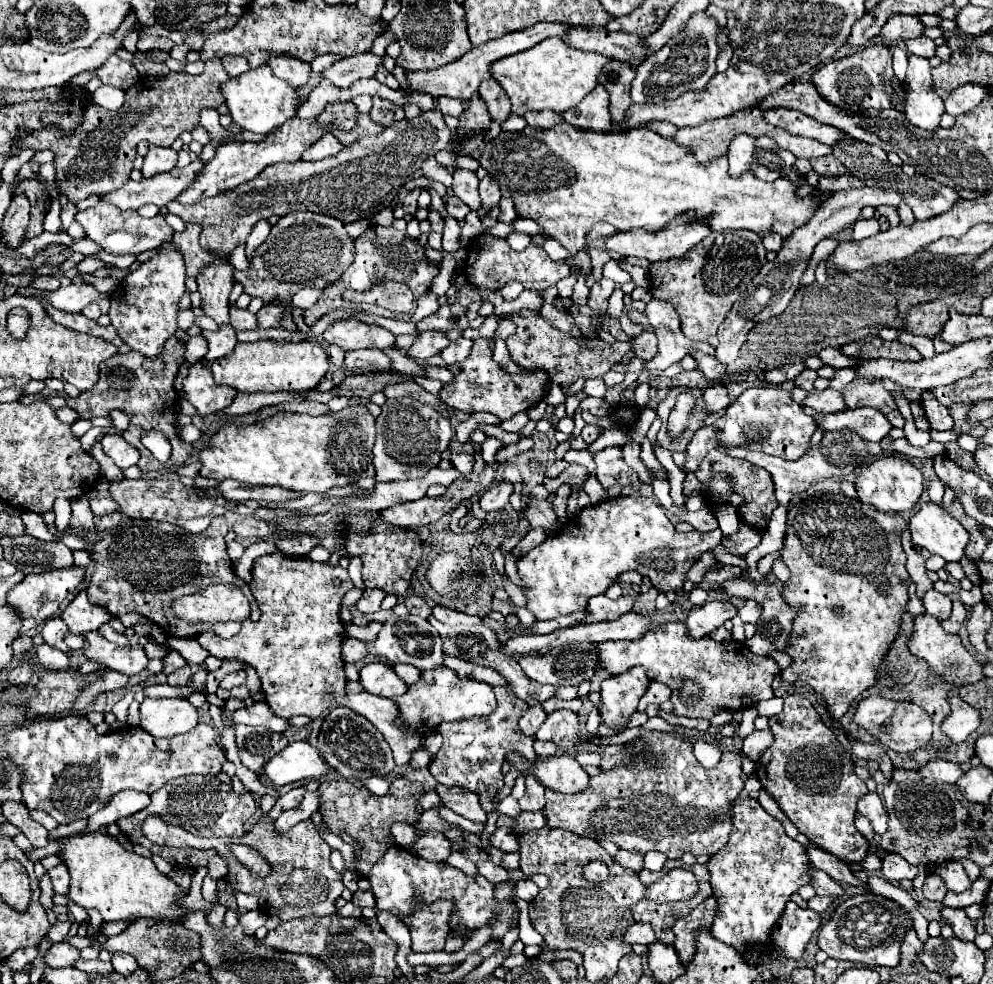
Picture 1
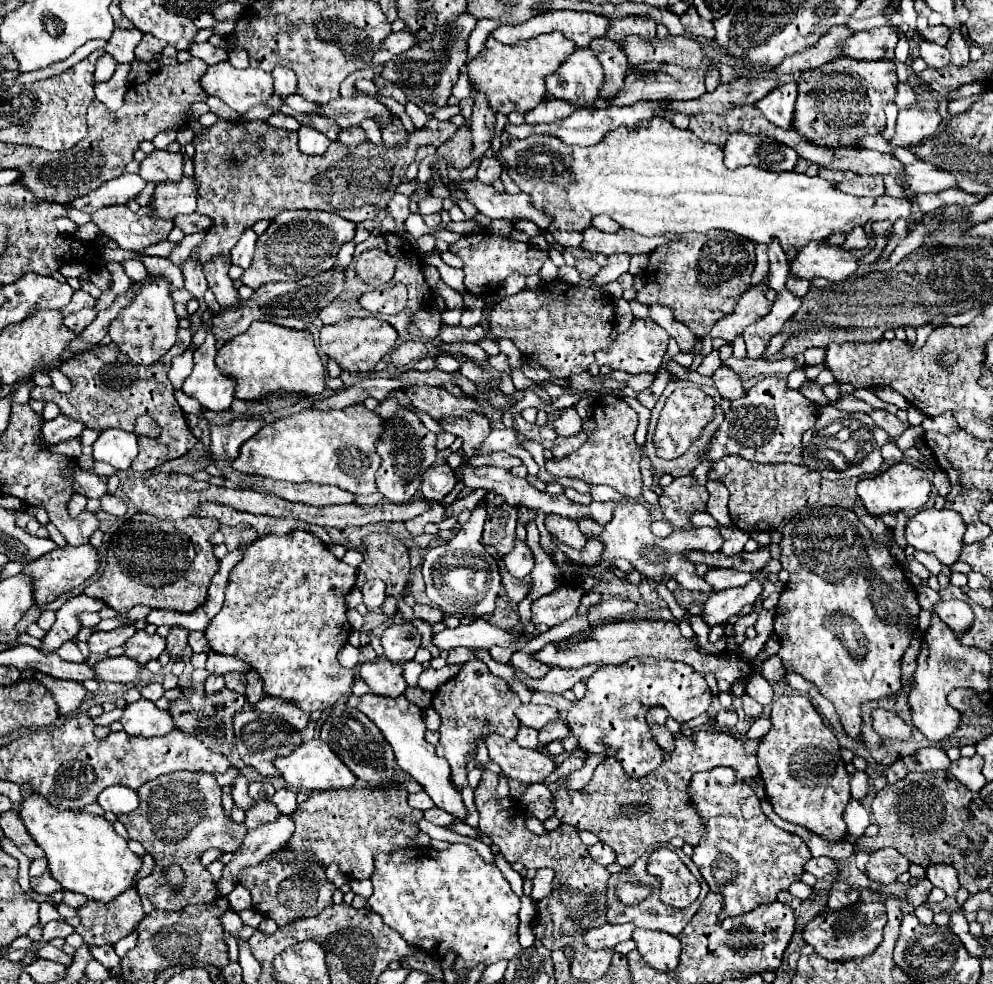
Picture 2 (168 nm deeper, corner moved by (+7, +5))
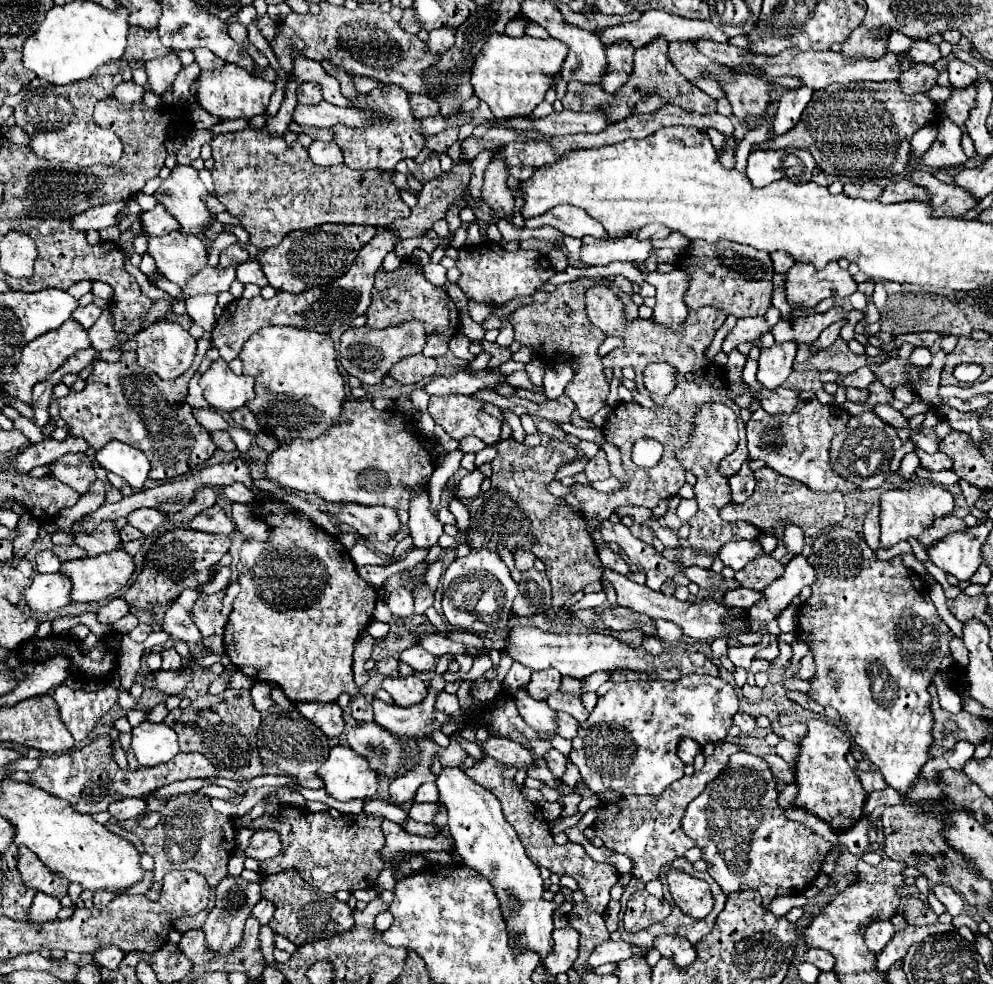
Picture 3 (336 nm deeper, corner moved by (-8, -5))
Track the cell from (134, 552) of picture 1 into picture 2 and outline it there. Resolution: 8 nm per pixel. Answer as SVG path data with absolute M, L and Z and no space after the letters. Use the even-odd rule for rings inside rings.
M134 514L132 518L124 520L124 522L118 526L118 530L110 536L110 544L108 544L108 552L106 552L106 570L104 570L104 574L98 578L98 582L92 582L92 584L84 590L84 594L88 594L88 596L92 596L92 598L98 598L98 600L106 602L110 608L114 608L116 612L122 612L122 614L128 612L134 604L146 604L146 606L150 606L150 608L164 608L164 610L176 610L176 612L192 612L192 610L196 610L198 606L204 604L208 586L210 586L210 578L212 578L212 576L216 574L216 570L218 570L218 560L216 560L214 554L212 554L214 548L212 548L212 544L208 542L210 536L212 536L218 528L220 528L220 522L214 520L214 518L188 516L188 518L184 518L184 520L170 522L170 520L152 518L152 516L148 516L148 514Z

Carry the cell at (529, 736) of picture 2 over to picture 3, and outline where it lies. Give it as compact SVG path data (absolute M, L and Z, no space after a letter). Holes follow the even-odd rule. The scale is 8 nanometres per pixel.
M551 748L551 750L543 756L543 760L547 762L547 768L553 772L555 778L561 778L561 776L563 776L563 772L565 772L565 756L563 756L559 750Z

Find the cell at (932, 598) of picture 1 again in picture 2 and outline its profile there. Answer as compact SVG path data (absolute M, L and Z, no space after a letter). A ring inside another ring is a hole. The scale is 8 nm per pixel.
M950 600L950 602L938 602L936 604L936 614L940 616L940 620L954 630L954 634L962 636L968 632L968 628L974 622L974 612L972 608L962 602L962 600Z

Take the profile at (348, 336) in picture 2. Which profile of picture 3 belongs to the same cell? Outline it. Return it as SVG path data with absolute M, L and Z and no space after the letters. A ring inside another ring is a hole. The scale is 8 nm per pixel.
M417 320L401 322L397 326L387 326L383 330L371 330L361 326L361 328L349 328L343 332L339 340L339 358L347 374L359 378L361 384L375 386L389 374L393 364L397 364L399 360L411 354L419 354L423 350L423 344L425 344L425 330L423 330L423 324L419 324Z

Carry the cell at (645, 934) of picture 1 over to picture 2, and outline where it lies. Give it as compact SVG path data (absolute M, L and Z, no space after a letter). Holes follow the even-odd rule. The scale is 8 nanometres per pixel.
M604 924L600 928L590 928L588 934L584 934L584 942L592 950L602 948L614 948L616 944L632 938L632 924Z

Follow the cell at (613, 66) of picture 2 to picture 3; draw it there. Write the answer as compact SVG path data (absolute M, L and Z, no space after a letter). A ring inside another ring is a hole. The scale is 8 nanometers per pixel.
M621 40L619 44L605 46L607 62L611 64L611 72L607 80L603 80L603 90L609 94L615 94L623 84L627 84L631 72L633 72L633 52L635 48L627 44L627 40Z

